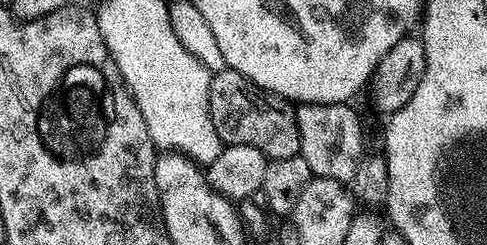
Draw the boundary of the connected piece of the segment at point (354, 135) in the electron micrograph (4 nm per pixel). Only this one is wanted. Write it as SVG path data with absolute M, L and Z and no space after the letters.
M302 103L296 107L300 153L313 176L321 179L336 179L345 185L351 184L358 173L364 148L364 127L356 111L348 103Z

